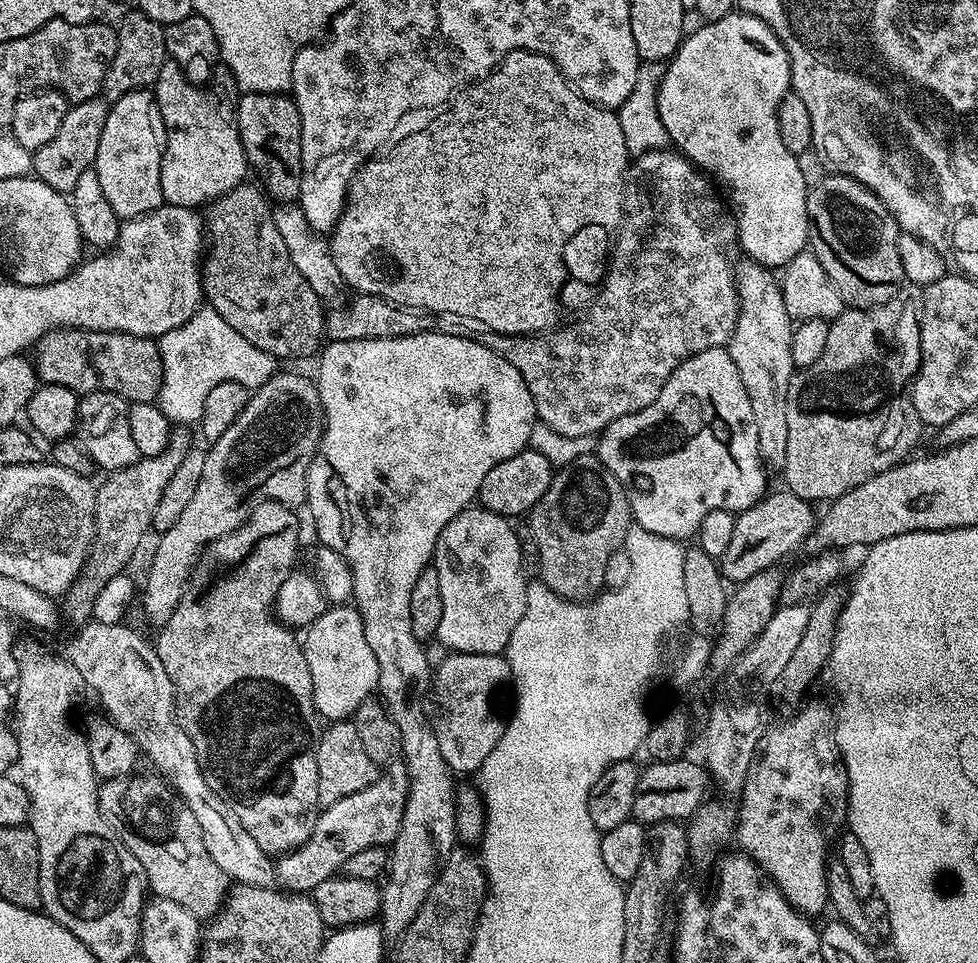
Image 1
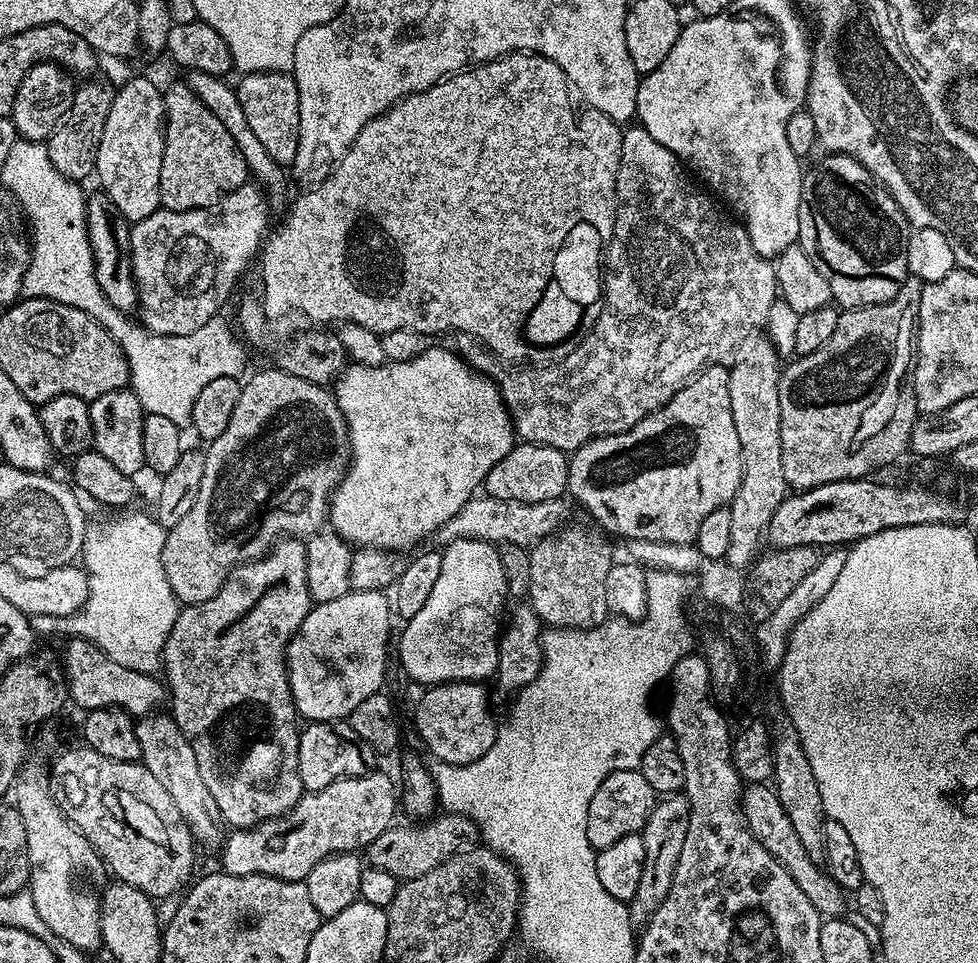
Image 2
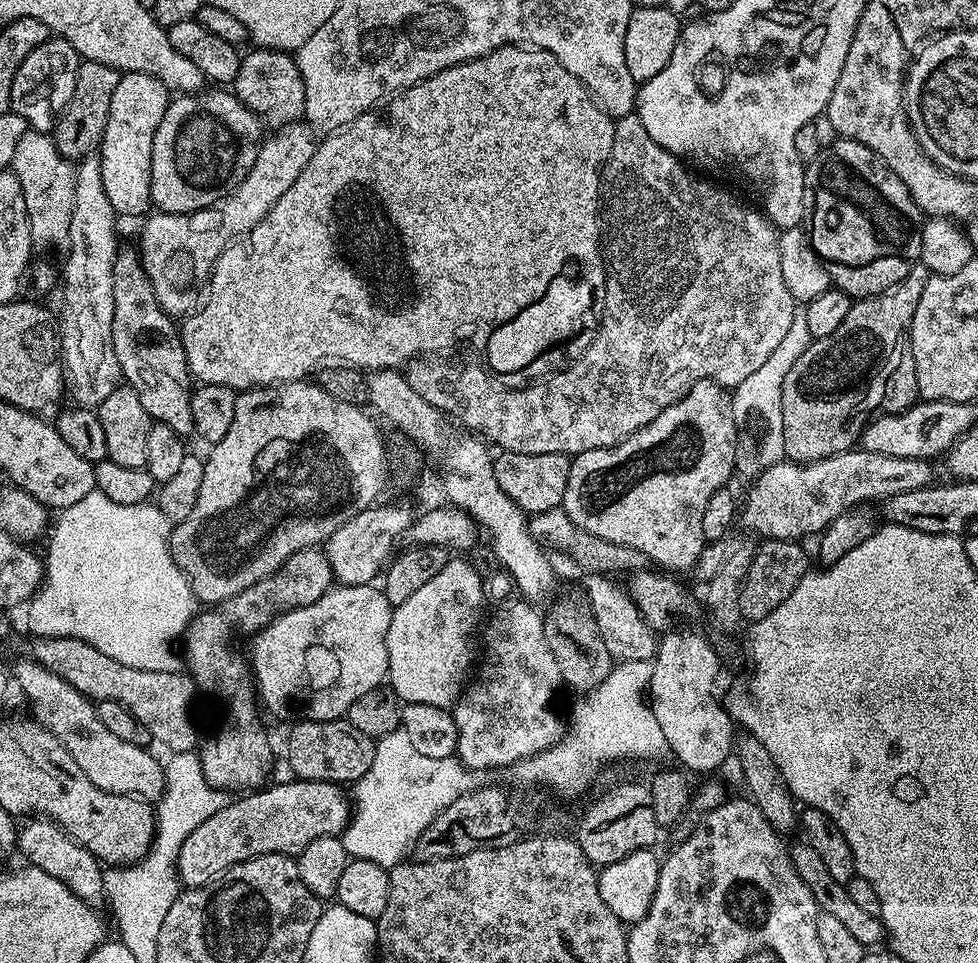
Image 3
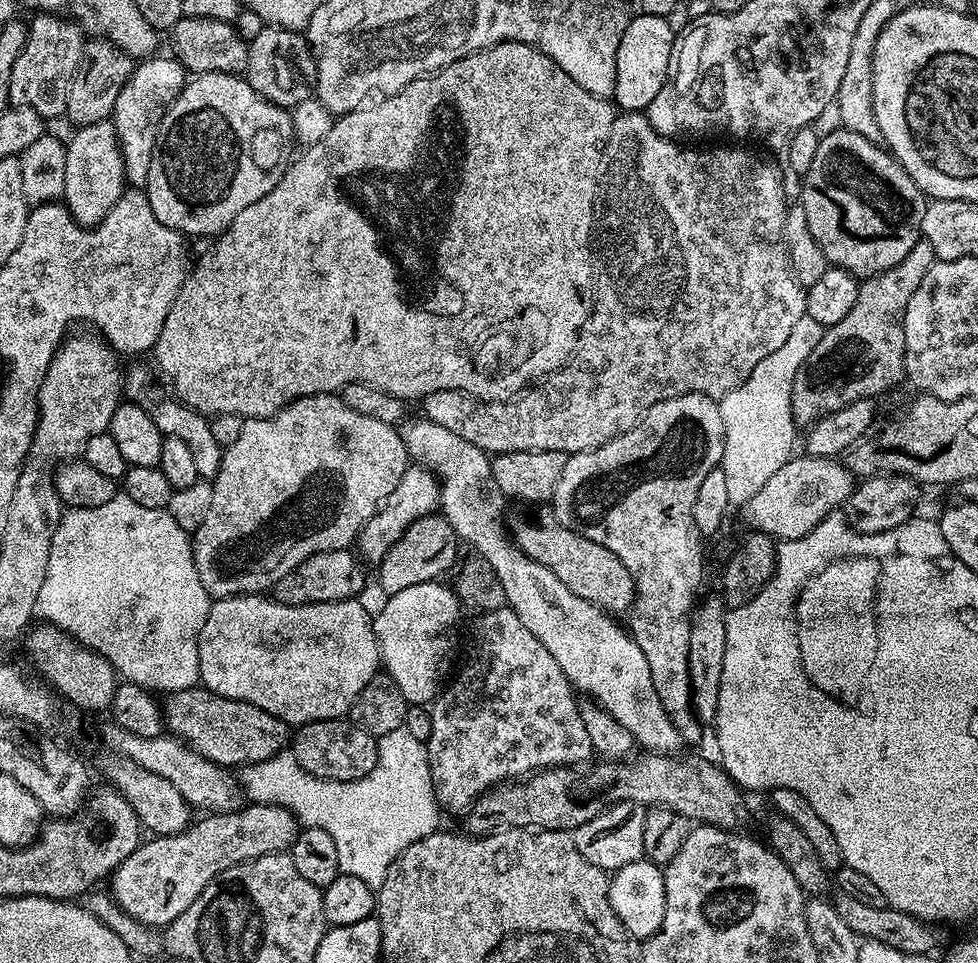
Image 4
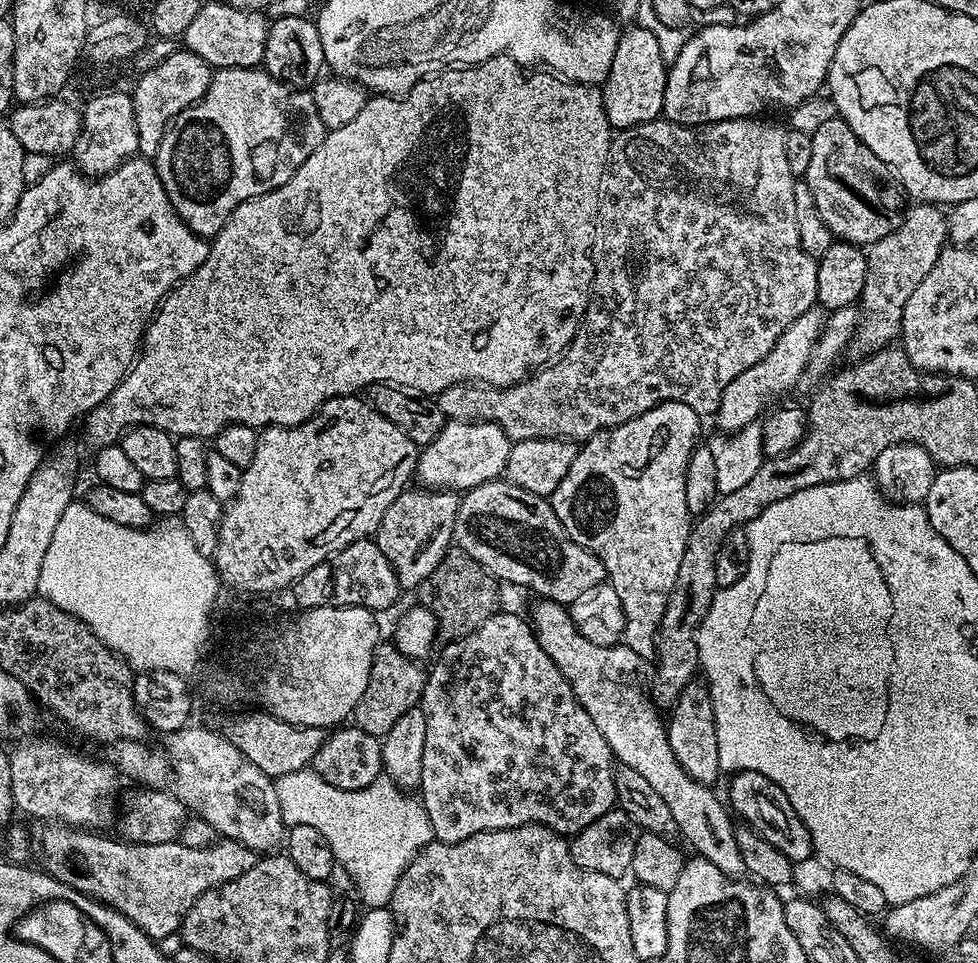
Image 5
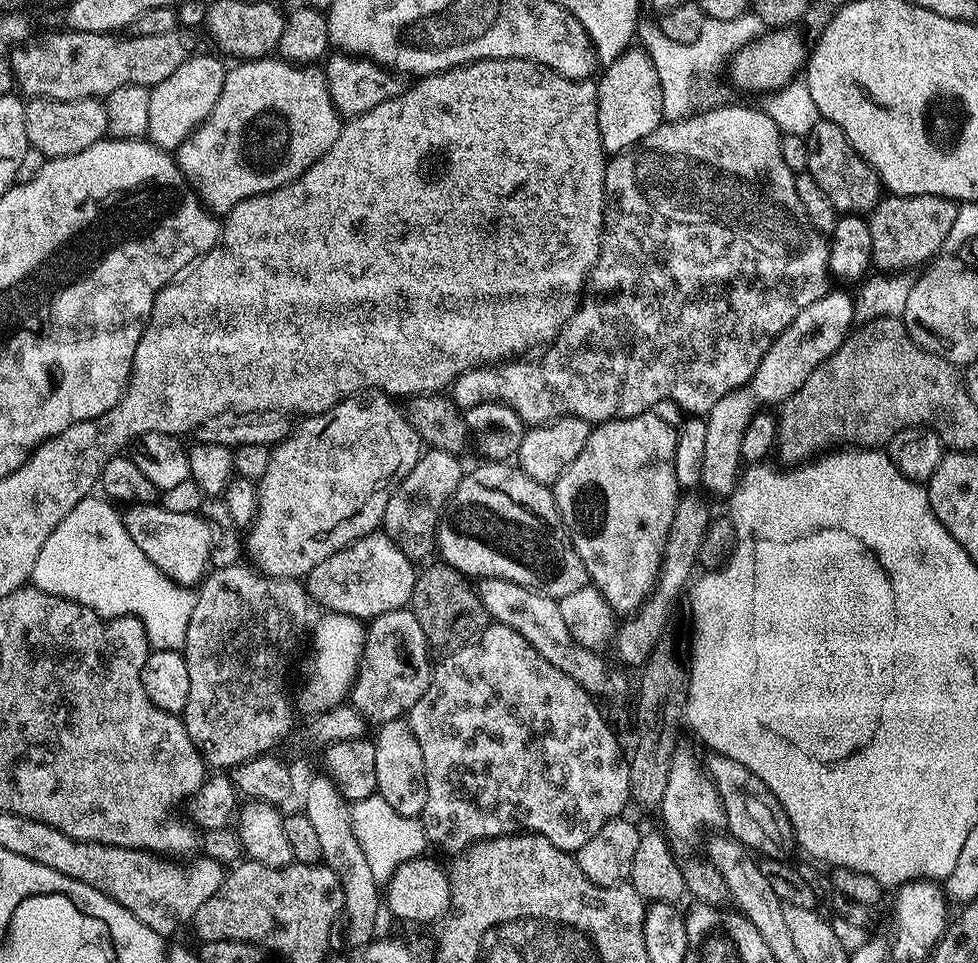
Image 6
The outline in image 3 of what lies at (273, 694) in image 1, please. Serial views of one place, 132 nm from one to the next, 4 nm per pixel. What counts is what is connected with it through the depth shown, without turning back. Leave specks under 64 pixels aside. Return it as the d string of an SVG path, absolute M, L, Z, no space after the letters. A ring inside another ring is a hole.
M319 547L298 550L298 554L290 554L284 565L274 574L262 578L262 582L254 582L254 586L234 594L234 598L224 601L215 610L197 611L188 623L188 629L182 637L182 660L186 671L195 680L197 689L204 691L205 688L206 691L213 692L224 703L224 717L221 718L216 733L209 740L207 737L203 741L198 752L202 772L213 788L259 789L271 773L274 763L272 744L260 721L262 708L258 703L249 661L245 657L243 660L228 645L232 640L232 624L244 632L255 634L282 614L318 602L318 598L325 596L333 584L330 562L324 551Z

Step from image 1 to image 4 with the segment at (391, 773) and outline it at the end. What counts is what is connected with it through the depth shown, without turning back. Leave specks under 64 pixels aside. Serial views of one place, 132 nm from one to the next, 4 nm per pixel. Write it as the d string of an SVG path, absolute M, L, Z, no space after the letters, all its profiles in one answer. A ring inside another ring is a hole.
M248 802L236 812L205 817L189 824L185 832L145 839L126 862L116 867L110 877L110 895L126 914L143 924L170 925L218 874L259 856L288 852L296 841L298 821L280 804Z

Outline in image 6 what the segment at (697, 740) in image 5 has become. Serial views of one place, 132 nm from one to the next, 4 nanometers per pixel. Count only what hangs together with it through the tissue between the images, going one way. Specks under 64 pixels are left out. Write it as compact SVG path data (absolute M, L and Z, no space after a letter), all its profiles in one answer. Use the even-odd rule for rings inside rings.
M678 750L672 755L670 778L666 782L666 794L662 794L658 815L664 819L663 831L667 839L676 846L692 844L703 832L712 832L715 828L725 827L724 807L720 804L718 790L704 771L701 761L695 760L684 750Z

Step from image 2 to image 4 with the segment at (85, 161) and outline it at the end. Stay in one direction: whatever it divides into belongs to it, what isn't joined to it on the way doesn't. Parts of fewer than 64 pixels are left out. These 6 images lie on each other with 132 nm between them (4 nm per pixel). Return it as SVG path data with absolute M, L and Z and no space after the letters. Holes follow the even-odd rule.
M103 38L85 39L82 59L74 74L74 82L70 82L70 94L66 98L67 119L72 119L73 125L82 128L109 119L114 102L118 102L118 94L122 94L122 86L126 86L133 67L133 57L127 56L116 44Z

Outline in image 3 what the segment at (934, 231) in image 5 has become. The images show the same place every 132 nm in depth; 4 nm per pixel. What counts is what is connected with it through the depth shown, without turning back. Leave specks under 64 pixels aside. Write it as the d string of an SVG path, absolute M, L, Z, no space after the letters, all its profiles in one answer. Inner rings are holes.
M923 264L912 265L910 274L902 281L877 296L865 296L853 303L850 314L838 325L830 338L813 340L808 349L790 366L786 382L782 382L782 452L789 461L809 464L822 458L830 458L839 452L847 452L859 441L866 421L873 414L903 412L917 403L916 367L912 357L912 342L908 331L912 329L914 310L918 310L918 298L926 290L929 271Z

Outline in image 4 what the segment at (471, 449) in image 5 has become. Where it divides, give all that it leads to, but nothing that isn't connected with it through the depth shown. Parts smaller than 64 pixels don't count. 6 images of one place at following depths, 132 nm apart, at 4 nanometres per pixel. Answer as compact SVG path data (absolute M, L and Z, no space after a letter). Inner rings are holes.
M410 466L402 474L402 482L391 492L381 504L380 509L365 522L364 528L358 537L358 552L365 561L372 563L372 566L379 565L380 559L388 553L390 546L406 534L406 530L418 518L426 518L433 515L440 507L440 481L431 468L423 466Z

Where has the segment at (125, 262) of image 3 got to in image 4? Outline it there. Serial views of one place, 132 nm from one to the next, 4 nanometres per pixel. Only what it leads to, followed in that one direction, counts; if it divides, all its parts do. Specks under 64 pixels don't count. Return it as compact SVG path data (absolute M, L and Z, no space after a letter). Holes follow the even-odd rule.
M144 362L129 363L132 364L129 368L127 365L126 375L122 380L123 387L126 389L127 399L140 404L143 408L147 408L150 418L154 418L154 426L158 426L158 430L164 437L173 436L180 439L190 449L190 455L194 462L194 467L198 470L200 479L212 481L220 469L224 448L214 439L211 419L192 411L188 405L180 403L175 398L160 400L155 386L152 385L153 369L151 367L148 369L146 365L140 363Z

